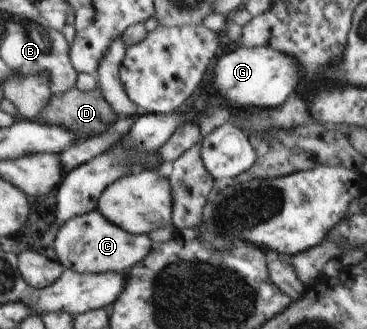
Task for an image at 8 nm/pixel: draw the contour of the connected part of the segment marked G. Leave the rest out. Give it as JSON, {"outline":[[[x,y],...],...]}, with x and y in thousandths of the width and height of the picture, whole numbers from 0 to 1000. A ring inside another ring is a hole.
{"outline":[[[651,143],[632,158],[599,161],[583,210],[583,267],[589,283],[580,301],[605,304],[627,328],[681,331],[687,322],[698,328],[747,328],[777,313],[796,286],[809,274],[809,255],[820,234],[820,210],[809,195],[804,173],[793,173],[744,146],[730,143]]]}

